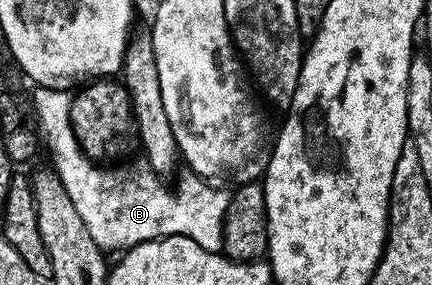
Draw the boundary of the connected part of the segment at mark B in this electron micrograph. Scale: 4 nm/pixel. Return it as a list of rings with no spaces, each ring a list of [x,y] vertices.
[[[37,86],[33,94],[33,110],[37,113],[36,125],[39,127],[40,137],[49,144],[49,150],[53,153],[52,169],[59,176],[63,188],[67,188],[67,196],[75,203],[75,208],[79,212],[79,217],[83,219],[83,224],[87,224],[87,229],[91,232],[91,237],[95,239],[95,244],[106,252],[124,252],[133,246],[138,246],[144,242],[150,242],[156,238],[166,238],[167,236],[187,236],[199,244],[199,248],[207,248],[207,252],[218,253],[223,244],[223,228],[227,204],[229,203],[230,191],[220,190],[220,185],[204,178],[198,178],[192,172],[185,172],[185,175],[177,182],[177,191],[168,190],[164,186],[162,179],[148,168],[142,170],[104,170],[104,165],[95,164],[94,159],[88,158],[77,142],[77,137],[71,125],[71,104],[73,103],[70,91],[52,90],[46,86]]]

